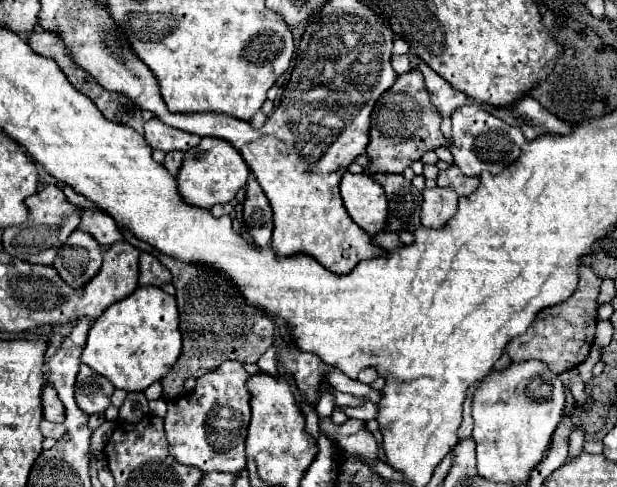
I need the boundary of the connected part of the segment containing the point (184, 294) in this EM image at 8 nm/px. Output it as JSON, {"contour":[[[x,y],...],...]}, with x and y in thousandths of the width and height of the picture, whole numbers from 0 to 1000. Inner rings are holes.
{"contour":[[[199,468],[203,493],[212,505],[222,505],[225,513],[238,513],[248,526],[261,534],[277,559],[280,559],[280,587],[287,591],[287,628],[290,628],[290,653],[293,653],[293,686],[297,686],[297,723],[287,739],[287,747],[274,760],[274,768],[264,776],[264,817],[290,813],[297,809],[297,784],[300,776],[326,776],[326,768],[335,768],[339,760],[348,760],[365,739],[384,739],[384,743],[417,743],[420,731],[442,706],[446,669],[439,653],[417,628],[400,624],[397,608],[384,595],[384,587],[361,567],[358,559],[323,542],[323,538],[293,538],[284,534],[251,509],[245,509],[238,497],[222,493],[216,476]]]}

